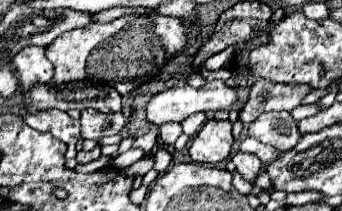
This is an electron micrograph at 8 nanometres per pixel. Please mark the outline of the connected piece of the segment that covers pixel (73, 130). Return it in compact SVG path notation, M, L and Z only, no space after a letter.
M46 110L40 114L28 114L24 116L24 122L40 132L50 132L54 138L68 144L68 152L76 154L74 146L80 138L80 122L70 118L66 112L60 110Z

